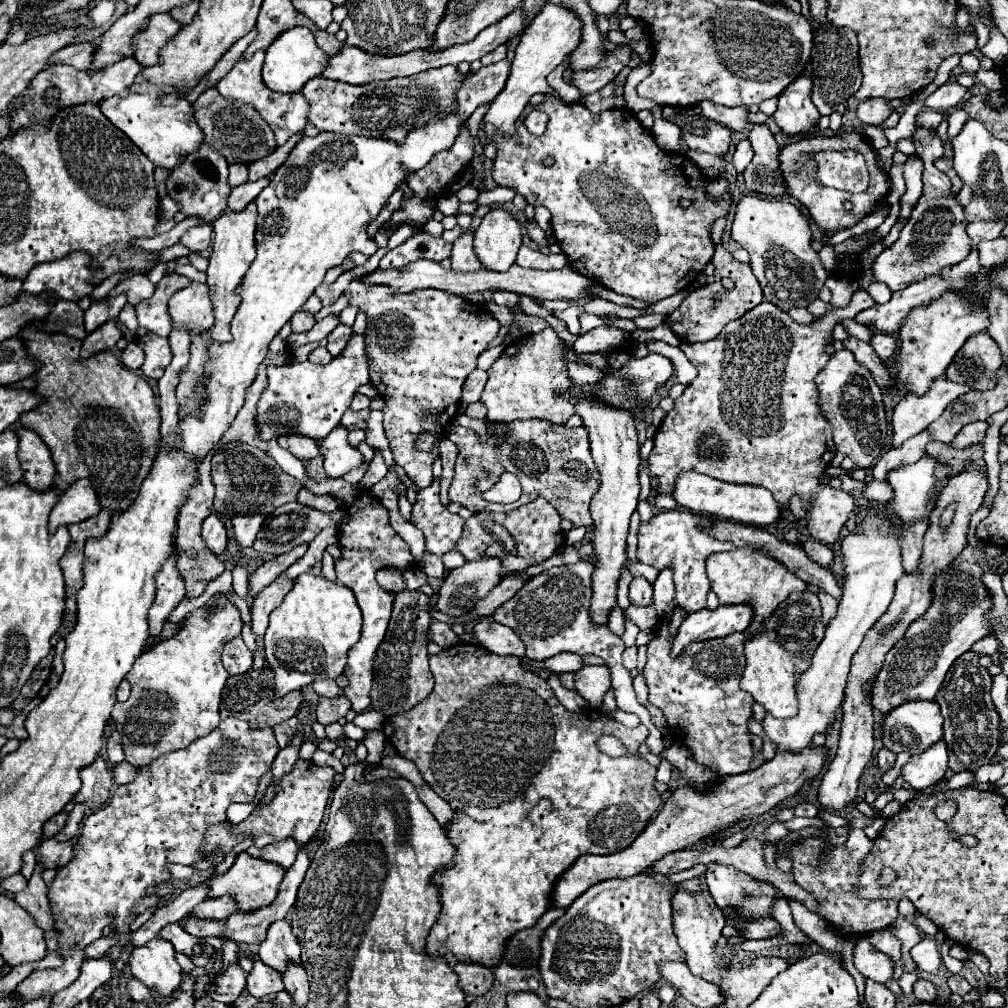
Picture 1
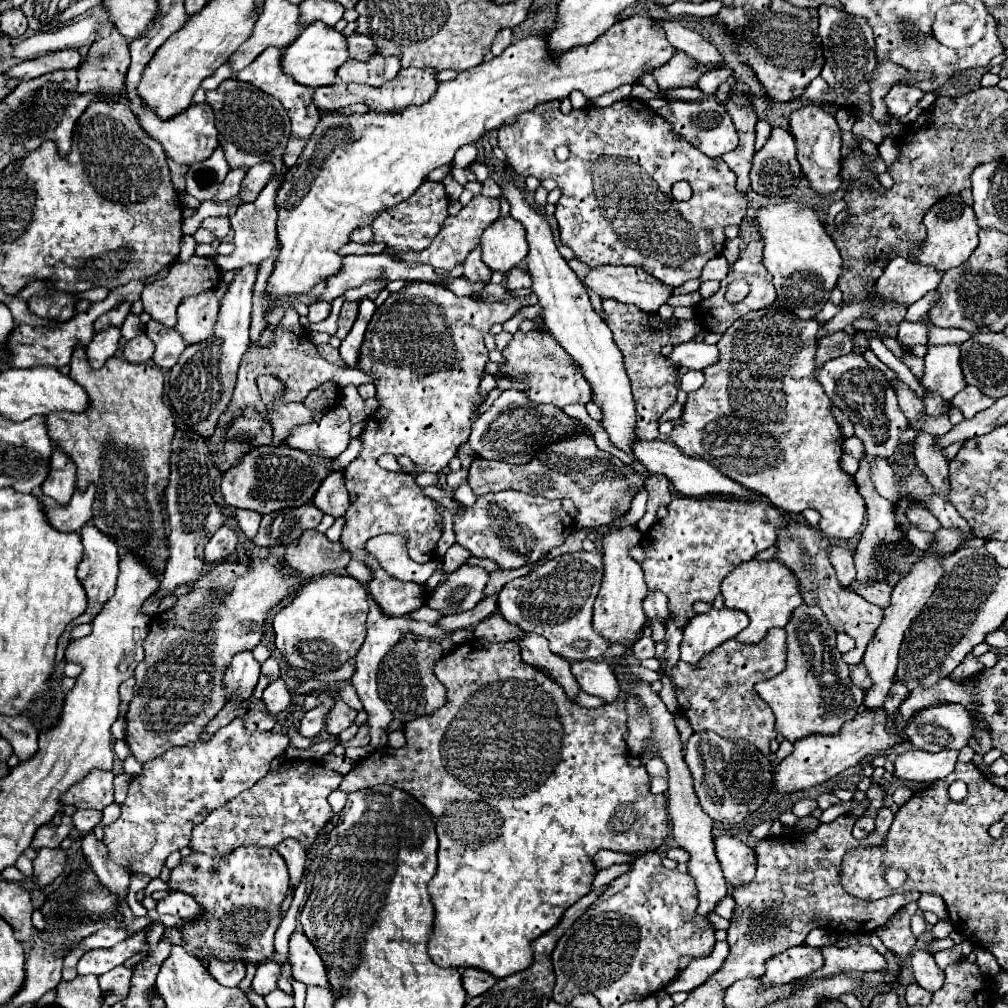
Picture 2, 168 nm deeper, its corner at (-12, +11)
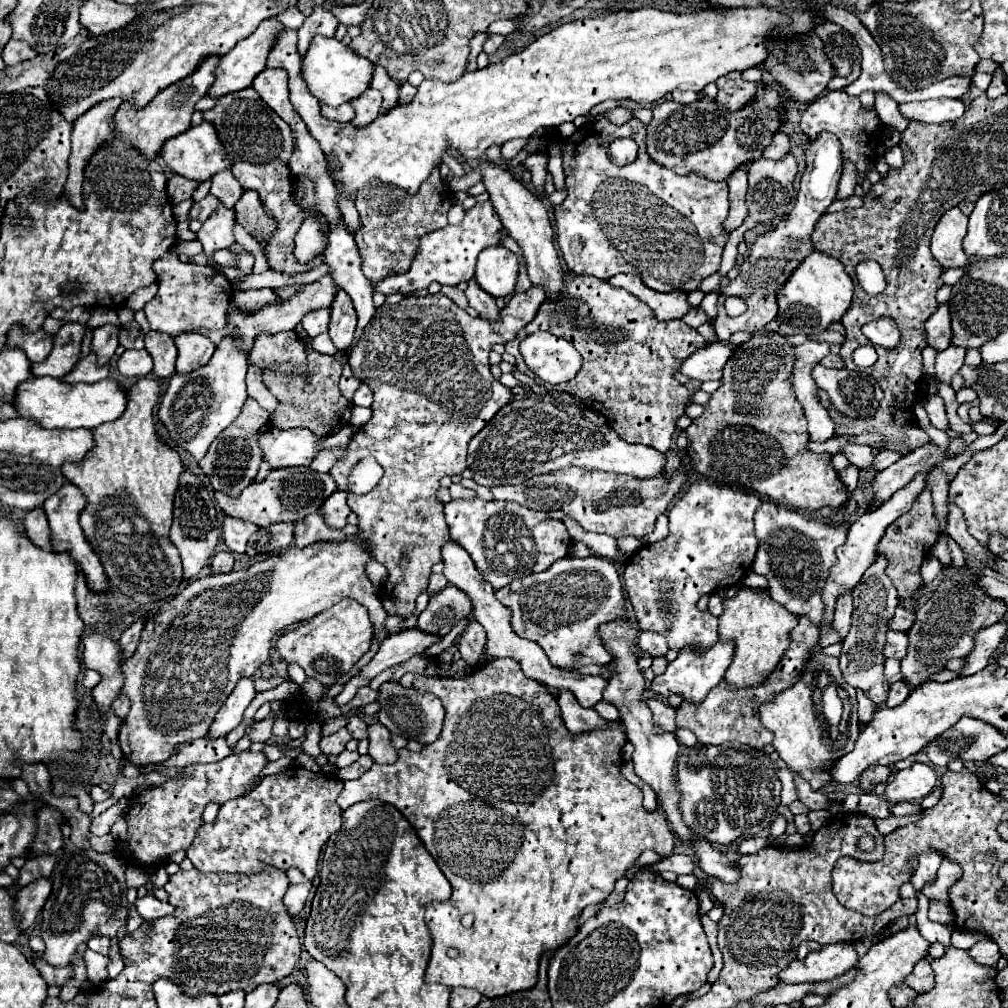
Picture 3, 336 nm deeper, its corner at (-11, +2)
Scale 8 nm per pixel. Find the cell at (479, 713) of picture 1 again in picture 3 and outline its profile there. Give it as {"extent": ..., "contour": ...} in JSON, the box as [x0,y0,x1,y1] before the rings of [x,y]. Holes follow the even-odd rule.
{"extent":[338,657,674,997],"contour":[[[506,657],[506,659],[492,659],[486,665],[478,665],[470,675],[464,675],[460,679],[454,677],[418,677],[414,681],[414,687],[420,691],[430,691],[436,697],[440,697],[446,719],[444,729],[438,735],[438,739],[432,745],[424,745],[420,753],[412,753],[408,749],[400,749],[398,761],[392,765],[372,765],[360,779],[344,781],[344,789],[338,795],[340,809],[348,809],[354,803],[378,799],[392,803],[400,809],[400,813],[412,823],[416,833],[420,835],[422,843],[430,851],[430,855],[436,859],[438,867],[446,875],[446,879],[452,885],[452,897],[442,903],[428,903],[426,907],[426,925],[432,935],[432,953],[430,963],[426,969],[426,981],[428,983],[442,983],[446,987],[474,987],[484,997],[500,997],[506,993],[530,989],[538,981],[538,961],[540,955],[552,949],[562,947],[572,935],[578,931],[578,917],[586,905],[602,903],[614,889],[614,883],[626,875],[626,869],[634,865],[634,861],[640,857],[642,851],[652,849],[660,857],[672,855],[674,847],[674,835],[668,829],[668,821],[662,811],[646,811],[642,805],[642,789],[626,781],[620,773],[622,765],[622,747],[626,745],[624,731],[620,729],[618,721],[608,721],[606,729],[592,729],[588,733],[570,733],[564,725],[564,719],[560,715],[558,701],[554,693],[526,677],[520,669],[520,665]],[[466,913],[474,915],[474,925],[464,927],[462,917]]]}

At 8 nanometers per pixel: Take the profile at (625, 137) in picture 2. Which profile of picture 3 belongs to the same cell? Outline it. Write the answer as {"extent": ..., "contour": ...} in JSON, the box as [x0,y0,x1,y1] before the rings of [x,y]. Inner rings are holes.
{"extent":[524,117,730,293],"contour":[[[606,117],[598,119],[598,121],[590,121],[586,123],[582,129],[576,129],[576,133],[572,133],[570,137],[562,137],[558,131],[546,131],[544,135],[534,135],[532,139],[528,139],[528,143],[524,145],[524,151],[528,155],[534,155],[534,153],[540,153],[540,155],[546,155],[550,157],[550,151],[554,149],[554,143],[560,147],[560,153],[562,153],[562,161],[564,161],[564,173],[566,173],[566,199],[562,205],[558,205],[554,209],[554,217],[556,217],[556,233],[558,233],[558,245],[562,249],[562,255],[566,259],[566,265],[568,269],[574,273],[574,275],[594,275],[598,279],[610,279],[612,275],[618,275],[618,273],[632,273],[636,277],[640,277],[650,289],[654,291],[664,291],[664,293],[670,293],[670,291],[694,291],[698,289],[700,281],[706,279],[708,275],[716,273],[718,271],[718,265],[720,265],[720,259],[722,259],[722,249],[730,237],[730,231],[724,229],[724,221],[728,217],[728,185],[726,181],[712,181],[708,177],[700,177],[696,173],[688,173],[688,175],[678,175],[674,173],[672,169],[666,169],[662,165],[658,165],[656,161],[652,161],[652,157],[646,153],[646,125],[638,119],[630,119],[626,121],[624,125],[614,125],[610,123]],[[618,137],[632,137],[636,143],[638,143],[638,157],[628,163],[628,165],[614,165],[610,159],[608,159],[608,147],[614,139]]]}

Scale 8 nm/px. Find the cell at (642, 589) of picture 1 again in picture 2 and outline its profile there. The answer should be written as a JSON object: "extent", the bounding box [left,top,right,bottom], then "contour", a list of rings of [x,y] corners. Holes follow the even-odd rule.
{"extent":[643,592,669,624],"contour":[[[653,592],[645,598],[643,610],[649,622],[661,622],[667,624],[669,620],[669,608],[667,608],[667,596],[663,592]]]}

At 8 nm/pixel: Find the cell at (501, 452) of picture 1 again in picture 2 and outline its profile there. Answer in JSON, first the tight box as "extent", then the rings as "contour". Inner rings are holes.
{"extent":[469,434,643,528],"contour":[[[577,434],[575,438],[545,446],[525,466],[513,466],[475,456],[469,468],[469,486],[477,496],[501,490],[519,490],[535,496],[545,496],[549,500],[571,498],[577,508],[577,528],[599,528],[613,522],[613,512],[629,512],[633,496],[643,488],[643,476],[625,466],[619,458],[599,450],[593,442],[593,436]]]}

